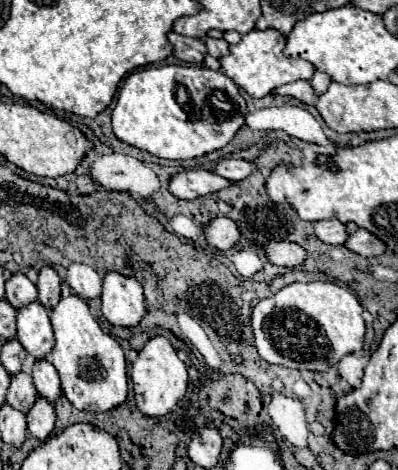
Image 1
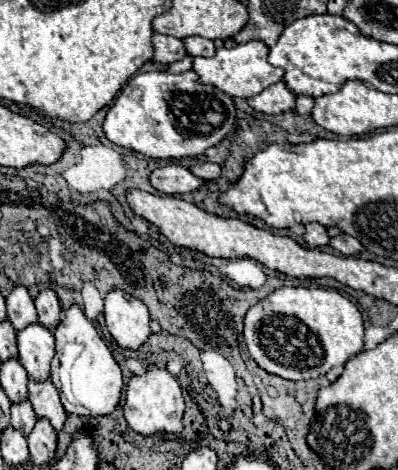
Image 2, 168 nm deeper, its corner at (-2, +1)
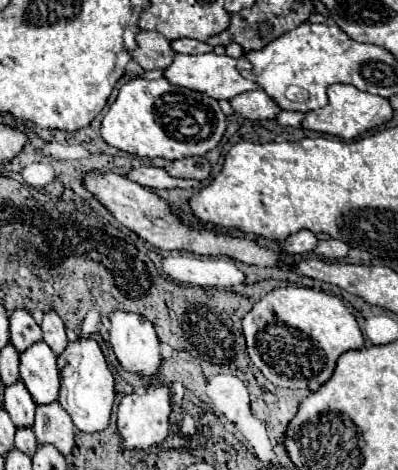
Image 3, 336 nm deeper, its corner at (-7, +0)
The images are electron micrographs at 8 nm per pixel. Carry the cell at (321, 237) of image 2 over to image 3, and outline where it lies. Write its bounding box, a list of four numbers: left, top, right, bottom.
[283,229,317,253]

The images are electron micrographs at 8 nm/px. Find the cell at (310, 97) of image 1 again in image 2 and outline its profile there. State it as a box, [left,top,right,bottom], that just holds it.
[248,82,296,114]

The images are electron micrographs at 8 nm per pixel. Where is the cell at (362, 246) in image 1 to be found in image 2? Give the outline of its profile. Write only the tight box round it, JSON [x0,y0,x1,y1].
[328,234,362,256]

